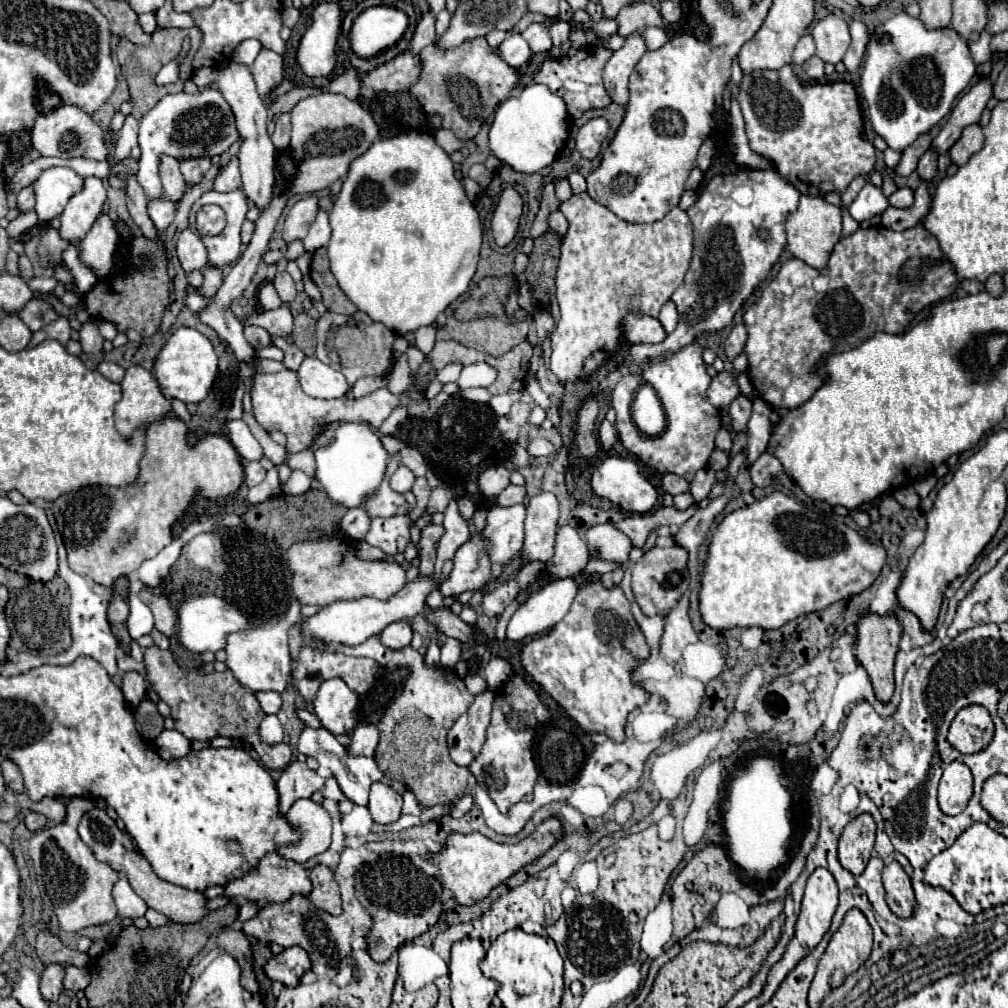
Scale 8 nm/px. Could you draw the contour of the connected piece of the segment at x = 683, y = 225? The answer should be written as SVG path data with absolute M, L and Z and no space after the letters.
M587 193L573 195L569 201L561 203L561 213L565 213L569 229L561 243L559 267L555 273L561 315L551 333L551 371L561 385L569 385L593 375L617 351L625 333L623 319L629 313L659 317L661 307L671 299L673 291L683 285L683 277L689 269L693 255L693 225L681 207L671 209L655 223L627 223L601 203L595 203Z

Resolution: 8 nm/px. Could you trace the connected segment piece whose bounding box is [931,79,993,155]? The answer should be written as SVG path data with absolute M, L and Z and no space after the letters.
M981 79L981 83L973 85L967 95L963 95L959 99L959 103L953 107L951 117L947 119L945 127L939 131L939 135L933 139L933 149L941 155L947 153L951 149L951 145L961 137L961 131L967 125L979 123L979 117L989 101L989 97L993 95L991 85L987 83L987 79Z

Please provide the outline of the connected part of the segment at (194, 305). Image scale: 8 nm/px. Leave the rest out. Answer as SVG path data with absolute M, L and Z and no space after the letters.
M191 291L189 295L187 295L187 307L193 311L193 313L203 313L207 307L209 307L209 299L205 299L199 291Z

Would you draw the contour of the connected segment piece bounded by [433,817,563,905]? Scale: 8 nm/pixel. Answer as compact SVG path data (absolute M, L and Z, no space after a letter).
M549 817L535 829L533 835L515 845L495 843L481 833L471 833L471 835L451 833L445 843L445 849L435 855L433 865L437 867L441 883L453 891L455 901L461 905L473 905L477 901L483 901L491 893L491 889L505 883L519 869L535 863L559 839L563 839L563 831L561 831L561 821L557 817Z

